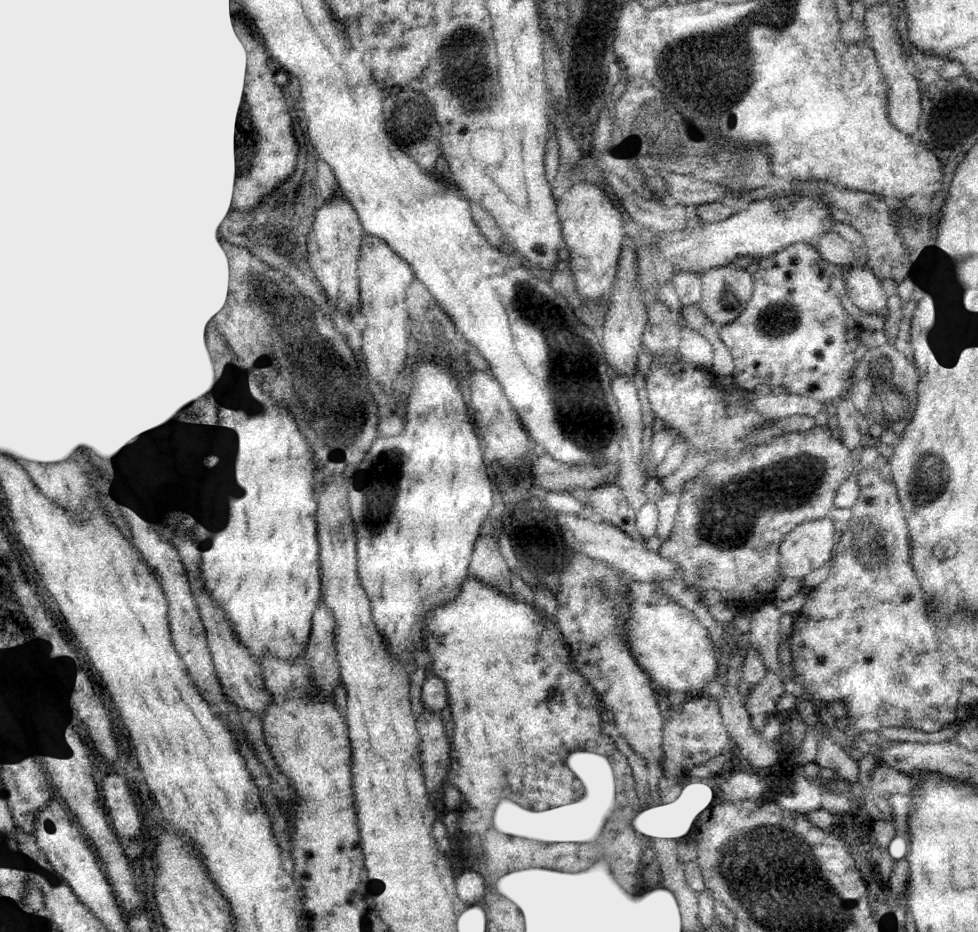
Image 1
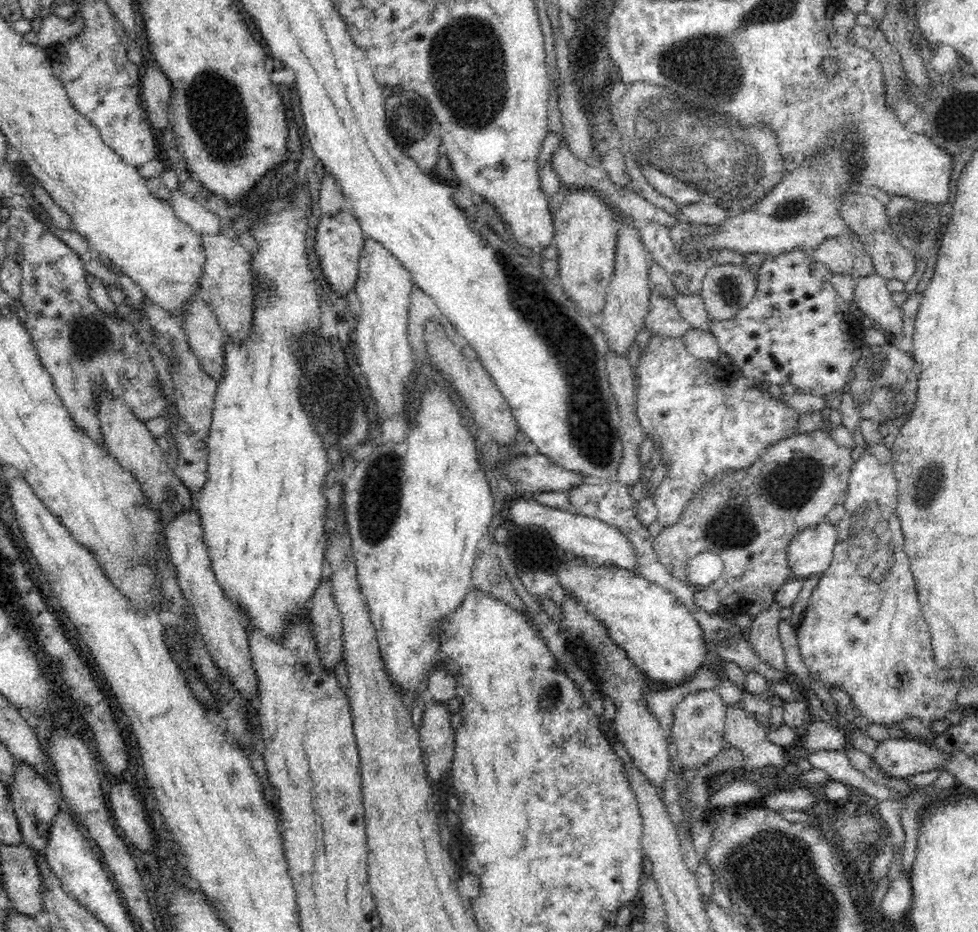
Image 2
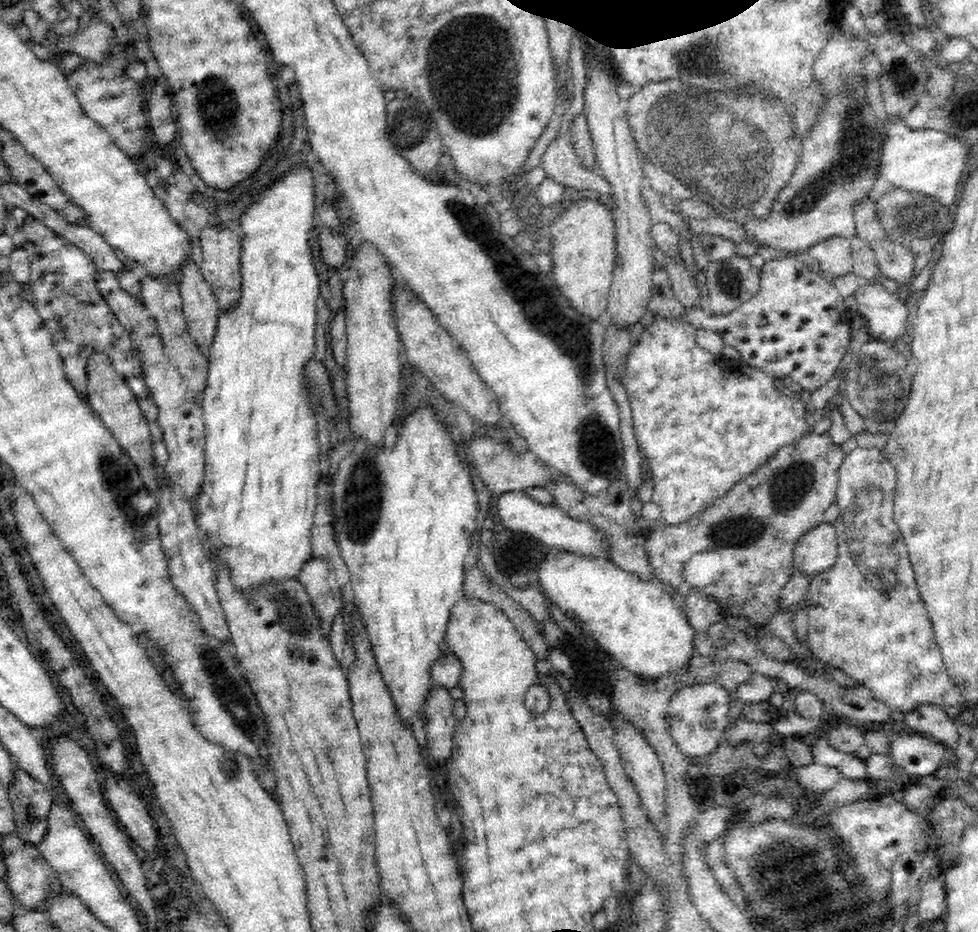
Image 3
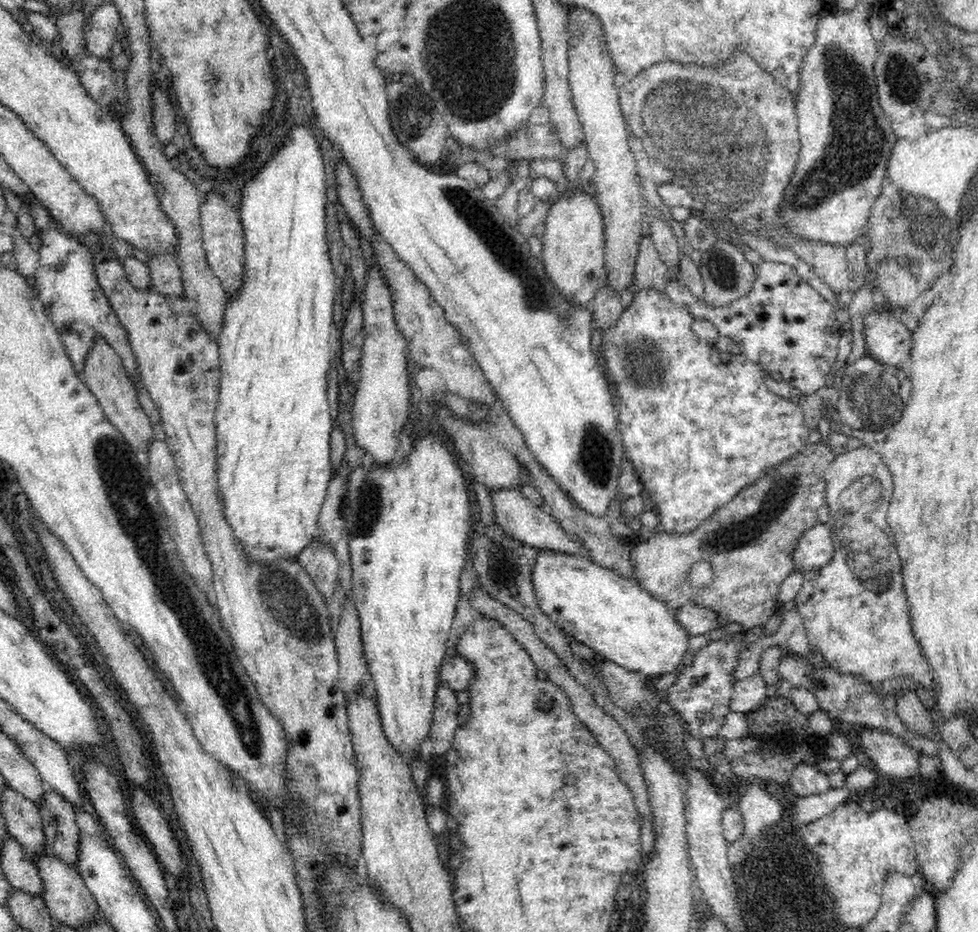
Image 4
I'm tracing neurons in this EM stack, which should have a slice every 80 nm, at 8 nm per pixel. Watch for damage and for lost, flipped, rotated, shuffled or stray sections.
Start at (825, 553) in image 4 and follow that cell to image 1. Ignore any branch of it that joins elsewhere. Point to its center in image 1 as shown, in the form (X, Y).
(811, 545)

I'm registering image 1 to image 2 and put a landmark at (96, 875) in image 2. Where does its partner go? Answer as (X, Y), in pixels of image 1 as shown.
(96, 875)

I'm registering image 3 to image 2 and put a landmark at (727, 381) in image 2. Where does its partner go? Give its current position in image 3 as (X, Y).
(726, 379)

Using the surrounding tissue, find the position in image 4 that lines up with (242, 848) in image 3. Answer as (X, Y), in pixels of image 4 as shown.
(242, 864)

